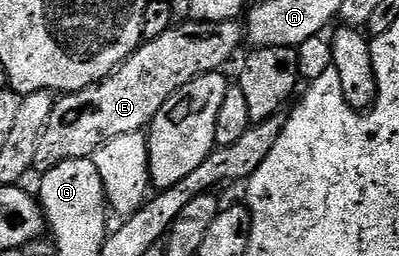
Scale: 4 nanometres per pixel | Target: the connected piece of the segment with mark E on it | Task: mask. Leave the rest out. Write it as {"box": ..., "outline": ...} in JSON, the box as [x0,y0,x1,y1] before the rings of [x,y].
{"box":[34,20,244,173],"outline":[[[222,20],[218,24],[205,22],[179,23],[172,26],[160,38],[145,41],[130,56],[123,61],[105,80],[88,88],[85,93],[74,92],[63,97],[49,123],[47,132],[35,152],[34,165],[39,173],[52,170],[65,160],[85,160],[93,157],[94,151],[104,146],[112,138],[120,134],[141,132],[156,118],[158,111],[168,102],[168,98],[175,96],[185,84],[193,84],[199,76],[206,76],[210,72],[225,69],[225,64],[238,52],[238,47],[244,40],[244,28],[238,20]]]}

